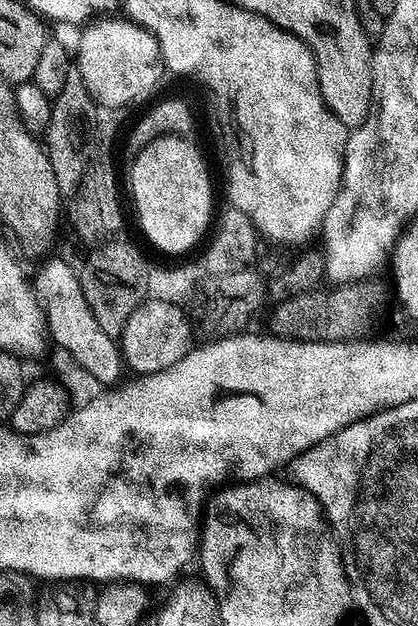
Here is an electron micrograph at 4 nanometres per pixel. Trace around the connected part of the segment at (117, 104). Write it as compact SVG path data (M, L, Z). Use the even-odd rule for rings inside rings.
M103 18L103 20L97 24L92 23L88 25L89 27L81 36L81 40L79 42L79 56L77 52L77 67L79 72L82 74L83 81L87 84L87 88L90 91L92 97L94 97L97 104L104 109L107 108L121 108L127 104L133 103L135 100L139 100L141 98L149 98L153 92L151 91L151 86L149 84L153 84L153 82L161 82L165 76L165 65L163 63L162 56L160 54L160 46L157 42L154 35L151 32L145 31L144 28L140 27L137 24L132 23L130 20L123 18L123 20L107 20L111 18Z

